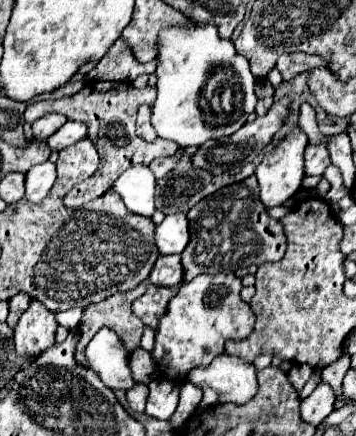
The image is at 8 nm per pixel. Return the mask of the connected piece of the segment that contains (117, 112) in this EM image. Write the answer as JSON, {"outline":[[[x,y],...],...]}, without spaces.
{"outline":[[[96,81],[96,83],[88,83],[80,93],[72,95],[72,97],[64,97],[58,101],[42,101],[42,103],[34,103],[26,109],[24,117],[28,123],[34,123],[38,117],[46,115],[46,113],[62,113],[68,119],[76,119],[76,121],[84,121],[88,125],[88,137],[92,139],[92,143],[98,147],[100,153],[100,165],[96,169],[96,173],[78,183],[66,197],[64,197],[64,205],[66,207],[82,207],[84,203],[98,199],[100,195],[104,195],[114,181],[132,165],[150,165],[152,159],[156,157],[172,157],[178,151],[178,145],[166,139],[158,139],[154,143],[148,143],[144,139],[140,139],[136,135],[136,111],[142,103],[152,103],[156,99],[156,87],[144,87],[144,89],[136,89],[130,83],[116,83],[116,81]]]}

